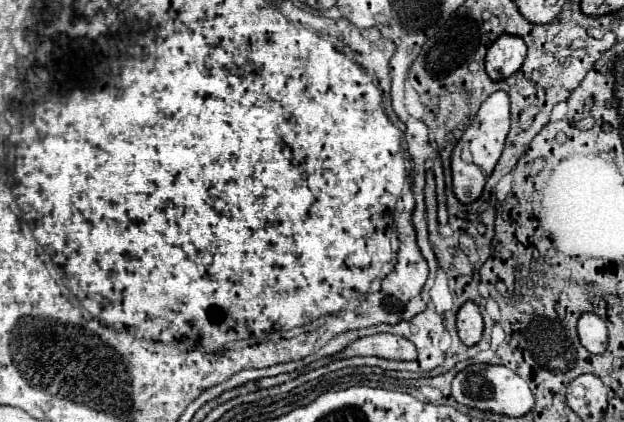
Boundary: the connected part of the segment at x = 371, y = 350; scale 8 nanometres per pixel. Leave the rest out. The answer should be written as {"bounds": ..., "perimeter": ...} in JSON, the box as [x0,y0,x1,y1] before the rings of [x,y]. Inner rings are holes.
{"bounds":[342,334,416,360],"perimeter":[[[374,334],[366,338],[354,340],[346,350],[342,350],[342,358],[350,356],[380,356],[388,360],[414,360],[416,358],[416,346],[394,334]]]}

